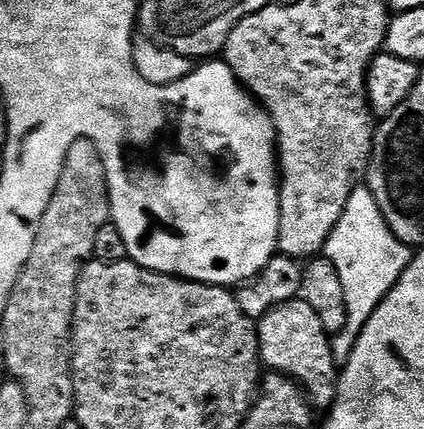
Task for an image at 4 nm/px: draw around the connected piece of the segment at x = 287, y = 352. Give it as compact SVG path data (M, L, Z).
M290 299L270 309L256 323L256 336L260 342L260 362L269 372L287 375L302 388L313 408L331 408L338 365L332 356L329 332L324 330L322 321L318 321L318 313L314 313L304 299Z

